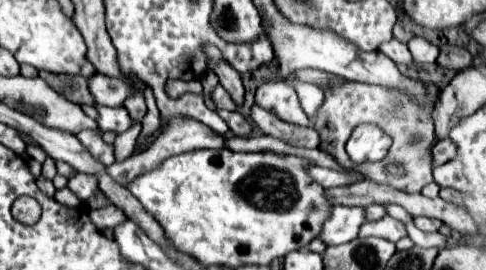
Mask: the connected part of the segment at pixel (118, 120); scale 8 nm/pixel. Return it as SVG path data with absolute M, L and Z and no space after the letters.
M97 105L99 111L99 129L101 131L115 131L115 135L127 131L133 125L133 119L129 117L125 107L105 107L105 105Z

